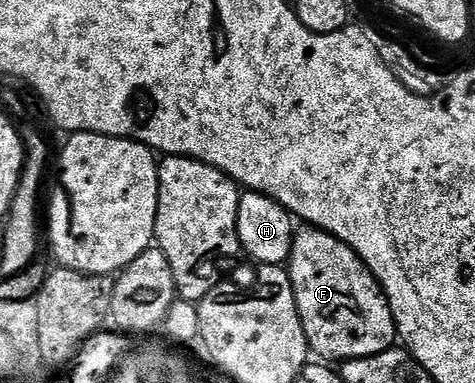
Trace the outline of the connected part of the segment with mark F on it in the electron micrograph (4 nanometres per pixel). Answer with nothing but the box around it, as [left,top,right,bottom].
[286,225,397,360]

